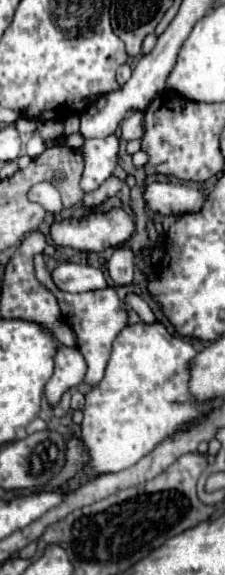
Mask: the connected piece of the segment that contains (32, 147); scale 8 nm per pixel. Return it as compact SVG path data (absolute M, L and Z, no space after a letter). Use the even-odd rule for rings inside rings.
M34 133L34 135L32 135L32 139L30 139L30 141L28 141L28 145L26 145L26 153L34 159L34 157L38 157L44 149L46 149L44 139L42 139L38 133Z

